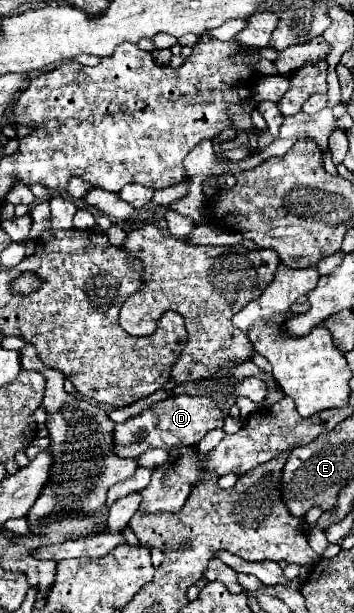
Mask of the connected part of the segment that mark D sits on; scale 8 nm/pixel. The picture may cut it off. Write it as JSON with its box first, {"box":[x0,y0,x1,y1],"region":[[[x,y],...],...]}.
{"box":[116,396,224,458],"region":[[[174,396],[162,400],[142,414],[116,424],[116,454],[122,458],[138,458],[148,448],[162,448],[170,450],[176,444],[198,444],[204,434],[212,428],[222,428],[224,414],[212,398],[206,396]]]}

